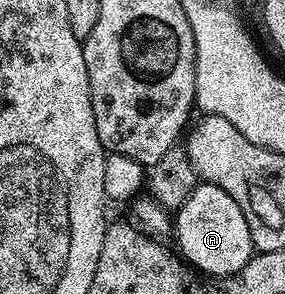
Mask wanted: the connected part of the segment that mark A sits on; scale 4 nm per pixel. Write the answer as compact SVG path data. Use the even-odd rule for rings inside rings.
M207 182L198 184L177 210L174 219L174 234L178 237L177 249L181 257L191 267L194 265L206 274L232 275L255 253L252 236L248 232L248 220L244 220L240 204L236 204L224 188L216 188Z

